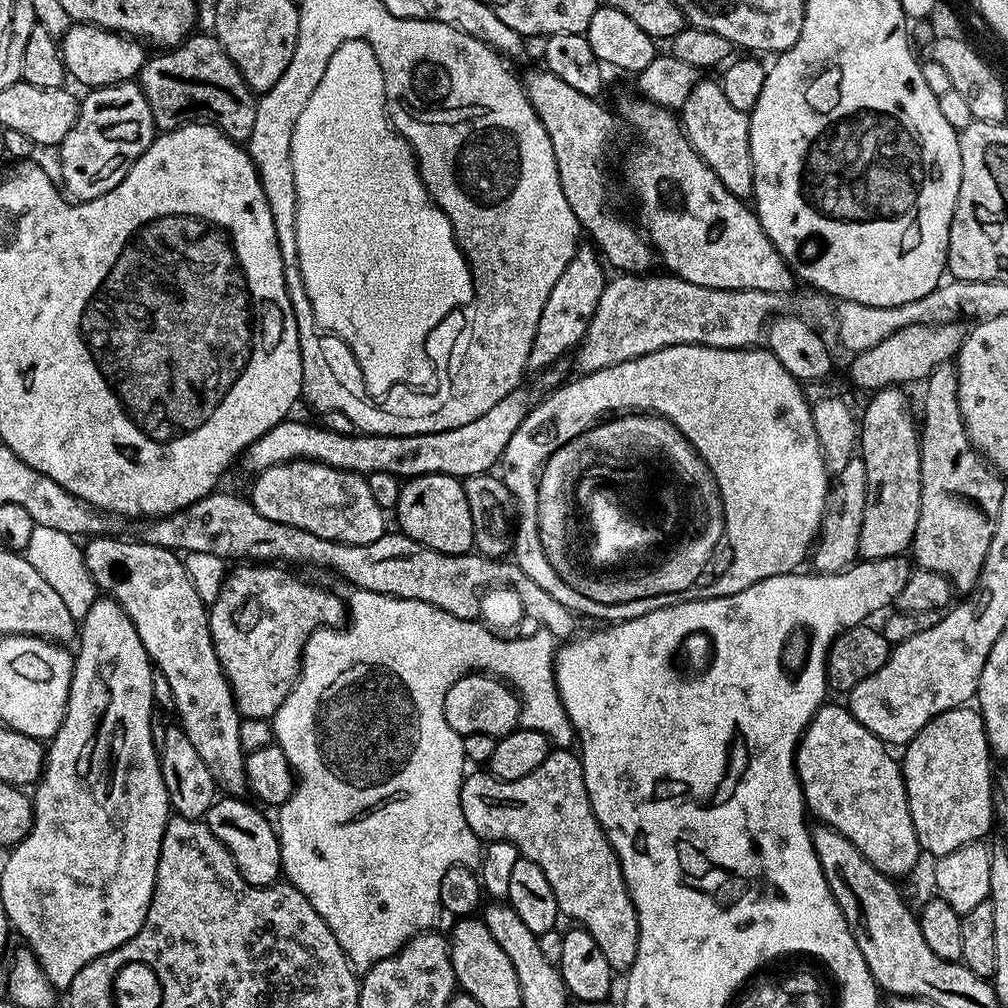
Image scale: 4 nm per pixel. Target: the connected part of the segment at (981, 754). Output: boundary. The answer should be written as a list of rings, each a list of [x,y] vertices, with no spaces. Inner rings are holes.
[[[975,707],[951,708],[938,714],[903,749],[902,771],[904,785],[908,791],[910,818],[914,822],[916,837],[921,849],[932,858],[950,854],[958,846],[974,844],[985,839],[984,835],[994,828],[994,809],[992,806],[992,785],[994,783],[993,761],[988,751],[988,739],[984,723]]]

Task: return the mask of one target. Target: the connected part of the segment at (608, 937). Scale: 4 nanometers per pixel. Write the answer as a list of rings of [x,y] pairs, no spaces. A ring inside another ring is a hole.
[[[549,751],[546,762],[542,762],[534,774],[526,774],[526,778],[517,780],[498,780],[487,771],[476,770],[473,776],[472,773],[465,775],[464,785],[460,787],[460,801],[470,830],[474,830],[481,841],[510,842],[523,859],[534,862],[534,866],[546,874],[546,882],[550,882],[550,890],[554,890],[554,898],[560,907],[560,916],[569,916],[573,925],[588,931],[590,938],[598,942],[598,950],[602,950],[606,962],[610,962],[613,973],[624,974],[634,966],[638,954],[636,907],[622,878],[616,852],[592,809],[584,781],[584,767],[575,751]]]

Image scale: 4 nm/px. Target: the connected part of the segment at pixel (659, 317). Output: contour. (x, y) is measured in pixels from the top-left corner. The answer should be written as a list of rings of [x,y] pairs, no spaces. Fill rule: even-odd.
[[[616,274],[605,283],[602,298],[598,300],[598,310],[590,318],[590,326],[584,335],[584,341],[575,349],[576,364],[581,373],[597,372],[646,354],[654,354],[666,346],[679,344],[701,344],[711,348],[750,348],[761,343],[766,325],[777,314],[783,313],[785,297],[778,292],[762,290],[722,290],[694,286],[671,274]]]

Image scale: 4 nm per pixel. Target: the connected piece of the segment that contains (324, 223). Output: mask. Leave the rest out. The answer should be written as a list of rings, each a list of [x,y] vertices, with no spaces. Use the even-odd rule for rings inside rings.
[[[351,40],[338,46],[338,50],[334,50],[326,66],[326,74],[322,74],[318,86],[314,86],[314,94],[310,94],[310,102],[302,106],[302,114],[298,114],[298,122],[294,122],[292,165],[294,166],[294,186],[298,194],[298,226],[296,227],[298,266],[302,270],[302,282],[306,286],[310,306],[314,306],[314,318],[317,324],[325,332],[341,336],[346,346],[350,346],[354,358],[360,364],[366,390],[372,397],[381,398],[380,396],[386,395],[395,384],[413,384],[411,387],[416,390],[431,385],[432,364],[424,353],[424,343],[434,326],[446,319],[452,311],[463,309],[473,299],[472,271],[468,268],[464,251],[456,242],[452,223],[448,221],[446,214],[442,214],[440,207],[432,201],[422,182],[420,169],[416,166],[415,152],[408,145],[408,141],[403,140],[396,133],[396,129],[388,123],[382,66],[378,66],[378,58],[365,40]]]

